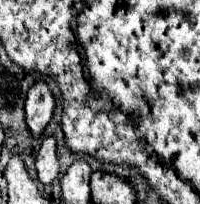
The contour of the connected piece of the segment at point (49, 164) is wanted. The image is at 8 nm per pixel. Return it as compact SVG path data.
M47 137L41 143L41 149L35 157L35 171L43 185L51 185L53 179L59 175L59 159L57 159L57 147L53 137Z

